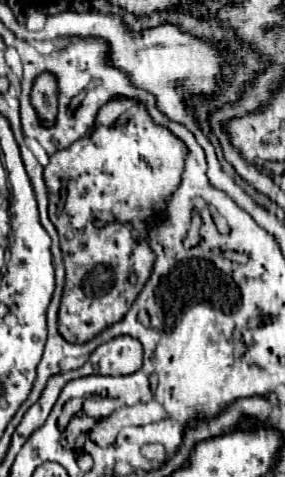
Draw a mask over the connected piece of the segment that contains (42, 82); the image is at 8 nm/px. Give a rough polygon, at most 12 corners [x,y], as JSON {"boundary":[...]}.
{"boundary":[[51,72],[35,78],[31,104],[47,126],[57,116],[57,78]]}

